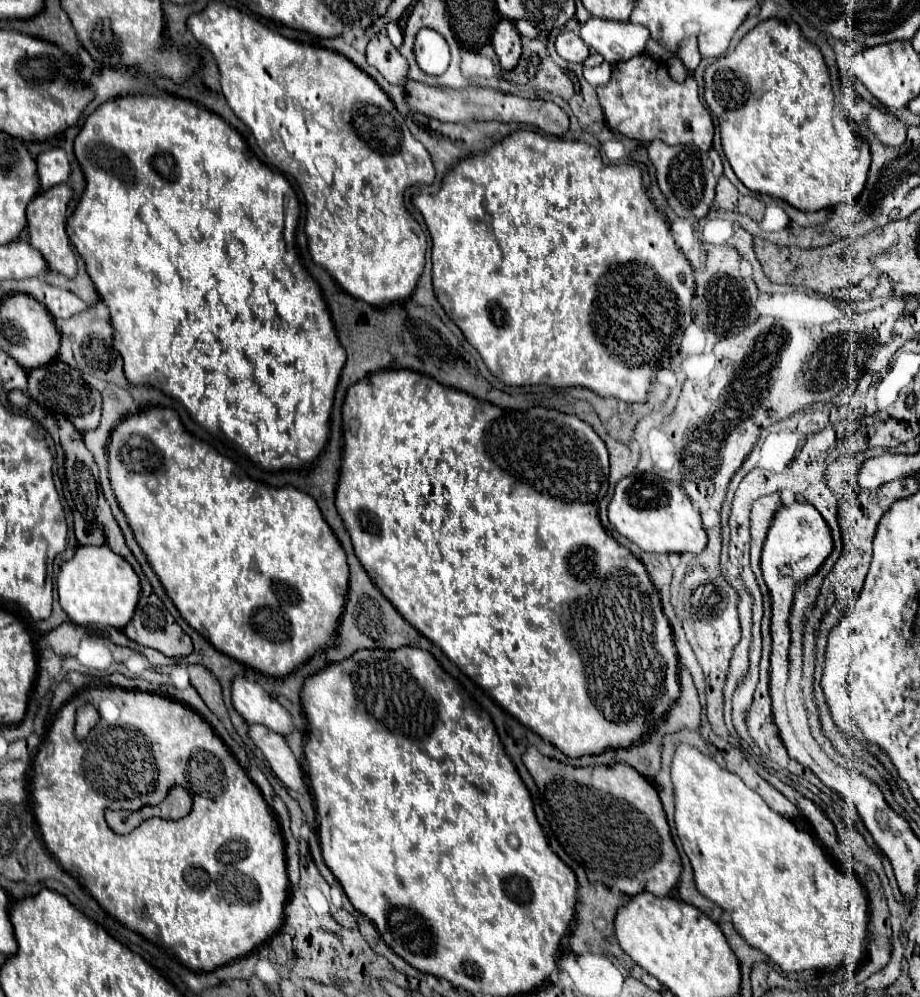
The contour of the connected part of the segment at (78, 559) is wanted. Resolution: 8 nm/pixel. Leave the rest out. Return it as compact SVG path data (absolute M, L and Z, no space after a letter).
M78 547L74 557L64 561L56 579L60 605L76 625L104 625L124 629L130 623L138 599L140 579L132 565L110 547Z

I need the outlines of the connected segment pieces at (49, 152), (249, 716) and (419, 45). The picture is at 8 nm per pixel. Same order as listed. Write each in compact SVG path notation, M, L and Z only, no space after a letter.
M48 147L42 155L36 157L36 161L38 161L40 191L46 191L58 183L64 183L72 171L68 155L62 147Z
M236 677L232 683L232 703L250 725L258 723L280 735L290 735L294 729L290 711L272 699L256 681Z
M422 29L418 33L414 53L416 53L416 61L420 69L428 75L442 75L450 61L448 43L434 29Z

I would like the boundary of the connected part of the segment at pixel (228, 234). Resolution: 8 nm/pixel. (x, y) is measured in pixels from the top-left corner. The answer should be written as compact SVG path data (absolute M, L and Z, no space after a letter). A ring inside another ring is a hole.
M129 94L108 100L87 118L73 142L76 159L86 175L86 191L68 219L68 235L76 251L86 263L88 275L96 285L98 295L110 309L114 327L114 347L124 359L126 379L134 385L150 385L178 399L206 431L224 435L234 441L256 465L264 469L294 469L306 467L320 459L330 437L330 413L336 385L346 363L346 351L338 343L334 323L322 297L320 285L302 267L296 253L296 225L300 203L290 181L266 167L246 145L242 135L230 127L220 115L182 97L163 94ZM170 149L170 181L164 161Z

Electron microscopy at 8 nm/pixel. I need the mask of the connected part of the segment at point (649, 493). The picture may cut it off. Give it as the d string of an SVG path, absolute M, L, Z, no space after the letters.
M628 475L614 491L608 505L608 519L614 529L650 553L698 553L706 547L706 531L698 509L686 491L674 481L662 481L648 475Z

